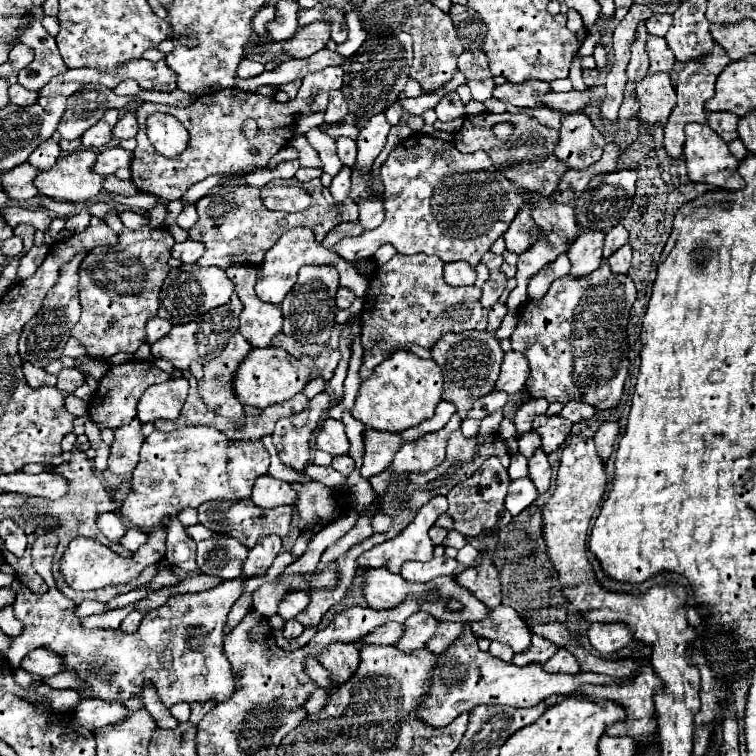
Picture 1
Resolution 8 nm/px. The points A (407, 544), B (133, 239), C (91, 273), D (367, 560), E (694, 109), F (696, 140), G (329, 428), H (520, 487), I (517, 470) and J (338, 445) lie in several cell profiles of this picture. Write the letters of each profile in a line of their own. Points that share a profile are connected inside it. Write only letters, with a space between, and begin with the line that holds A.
A D
B C
E
F
G J
H
I

